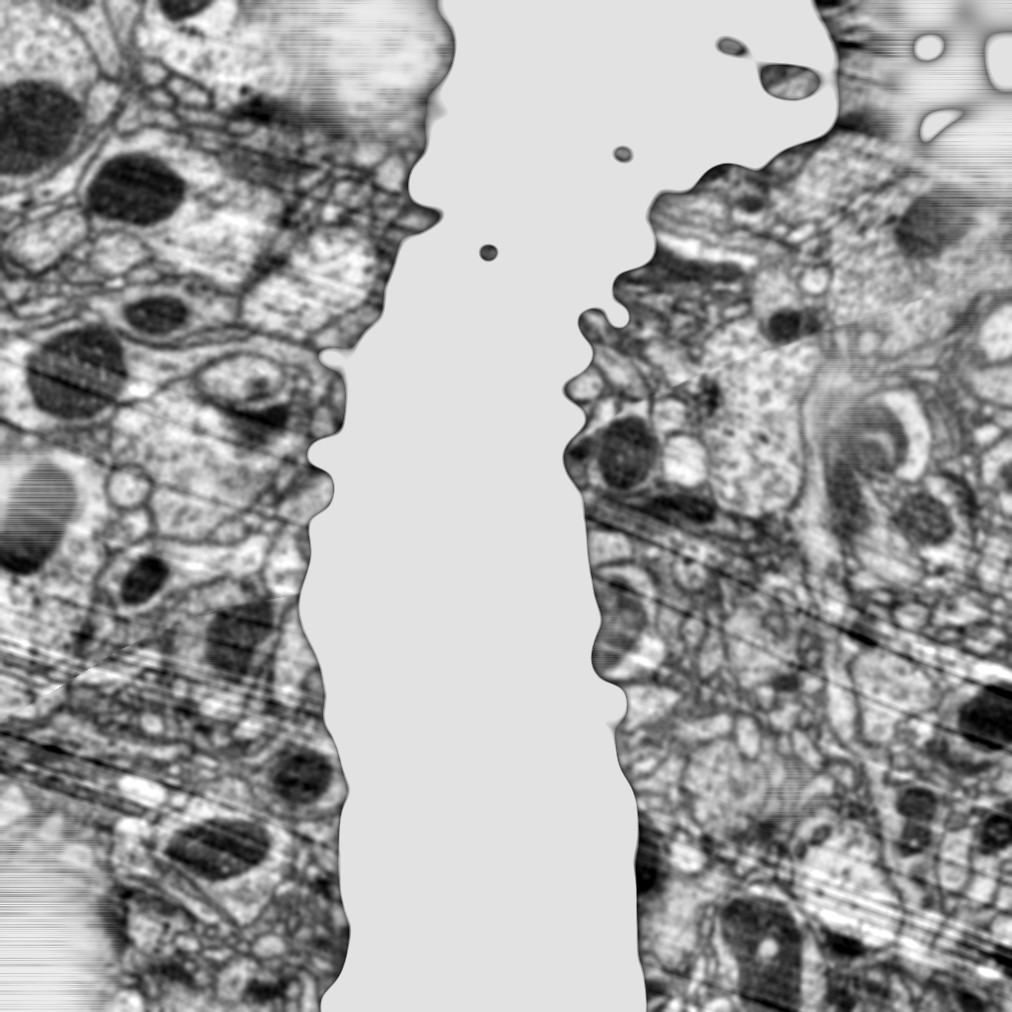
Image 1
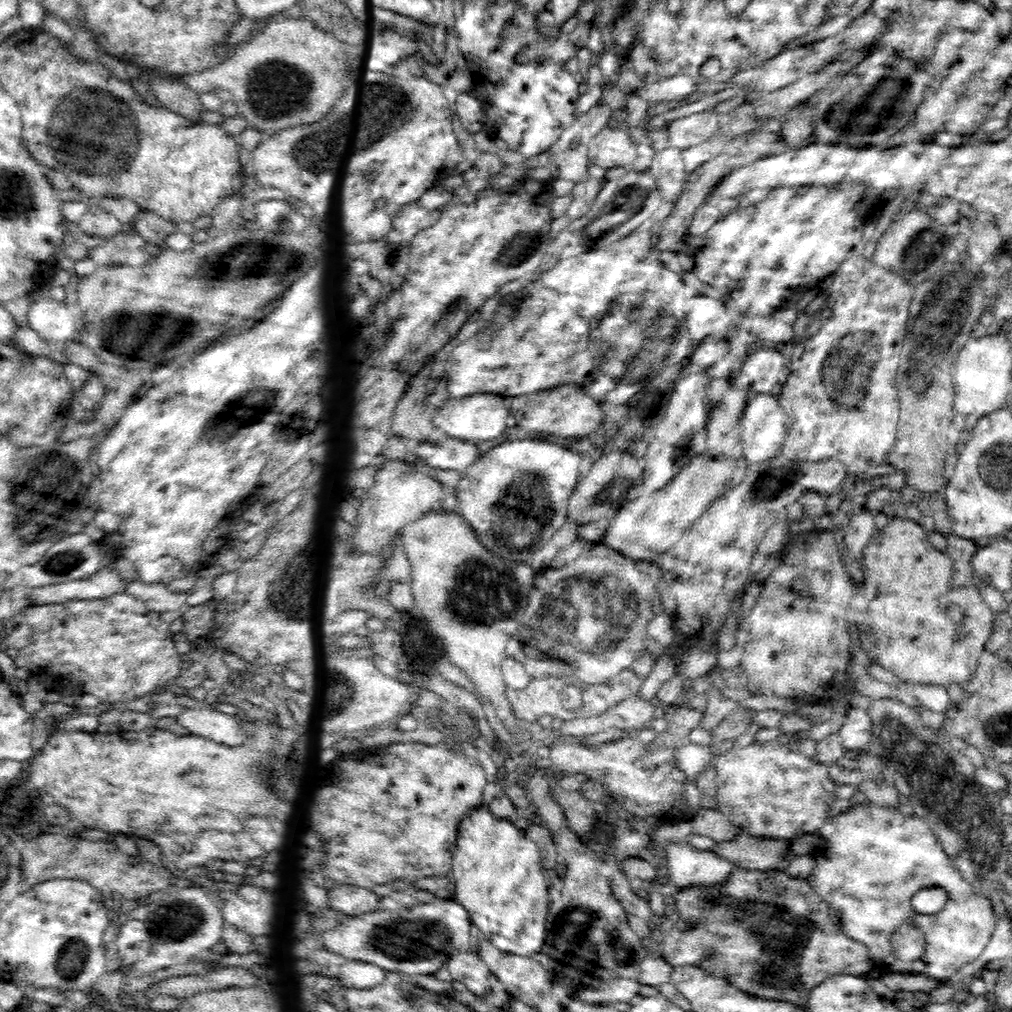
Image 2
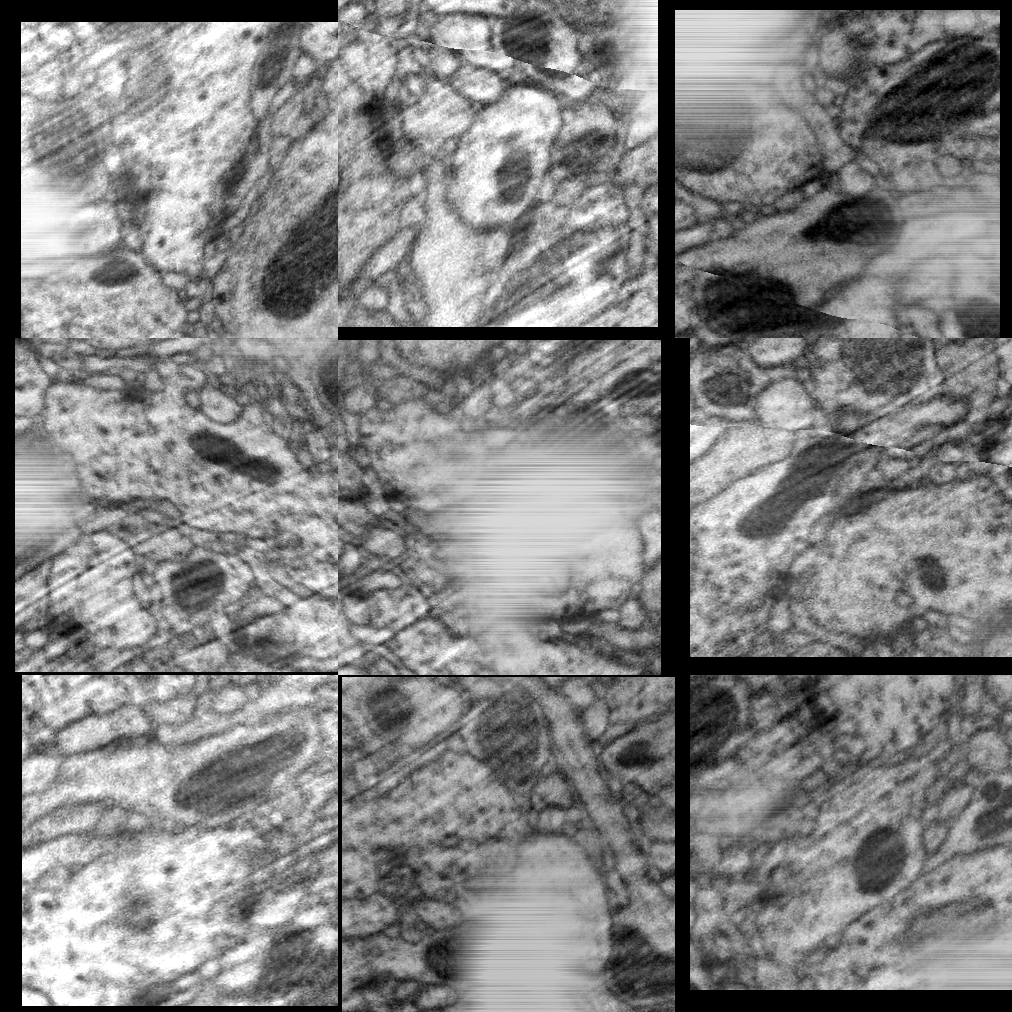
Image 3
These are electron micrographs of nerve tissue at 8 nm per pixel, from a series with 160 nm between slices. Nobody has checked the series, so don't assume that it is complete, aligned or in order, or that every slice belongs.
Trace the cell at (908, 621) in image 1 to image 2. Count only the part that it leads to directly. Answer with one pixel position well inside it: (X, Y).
(993, 567)

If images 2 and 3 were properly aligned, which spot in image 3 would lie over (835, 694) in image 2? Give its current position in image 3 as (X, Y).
(471, 367)

